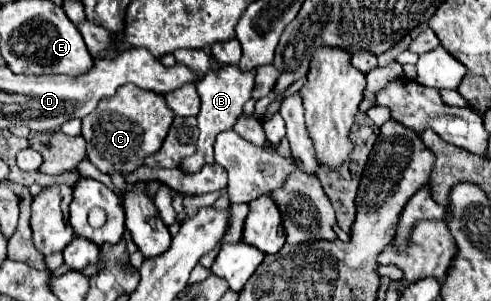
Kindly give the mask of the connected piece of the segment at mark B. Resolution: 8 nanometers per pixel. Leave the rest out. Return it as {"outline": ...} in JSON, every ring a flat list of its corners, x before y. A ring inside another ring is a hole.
{"outline":[[219,65,217,69,211,69,207,73,207,77,203,77,197,83,197,91,201,97,201,111,197,115,197,127,199,127,199,141,197,141,197,153,183,159,183,165,179,165,179,169,189,171,189,173,197,173,203,165,213,163,213,143,215,137,221,131,227,131,233,127,233,123,237,121,237,117,243,113,243,105,251,99,251,91,253,91,253,83,255,83,255,71,243,71,239,65]]}

